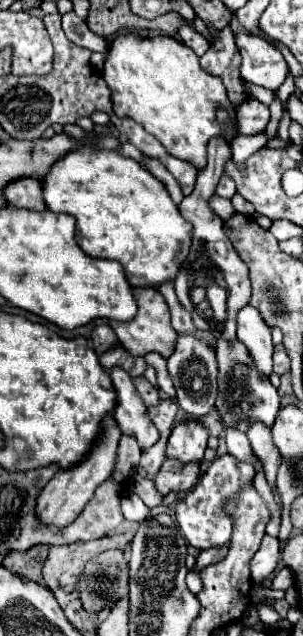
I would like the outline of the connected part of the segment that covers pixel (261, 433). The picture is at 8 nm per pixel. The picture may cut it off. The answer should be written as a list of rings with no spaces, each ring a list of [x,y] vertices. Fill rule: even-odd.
[[[254,422],[248,430],[248,440],[252,444],[252,450],[254,454],[262,460],[262,466],[264,466],[264,472],[266,472],[266,478],[268,478],[268,484],[272,488],[274,494],[274,500],[278,504],[280,511],[282,511],[282,501],[277,495],[276,491],[276,472],[278,472],[278,464],[282,462],[282,456],[278,454],[274,442],[272,442],[272,436],[270,436],[270,428],[268,426],[262,426],[262,422]]]

